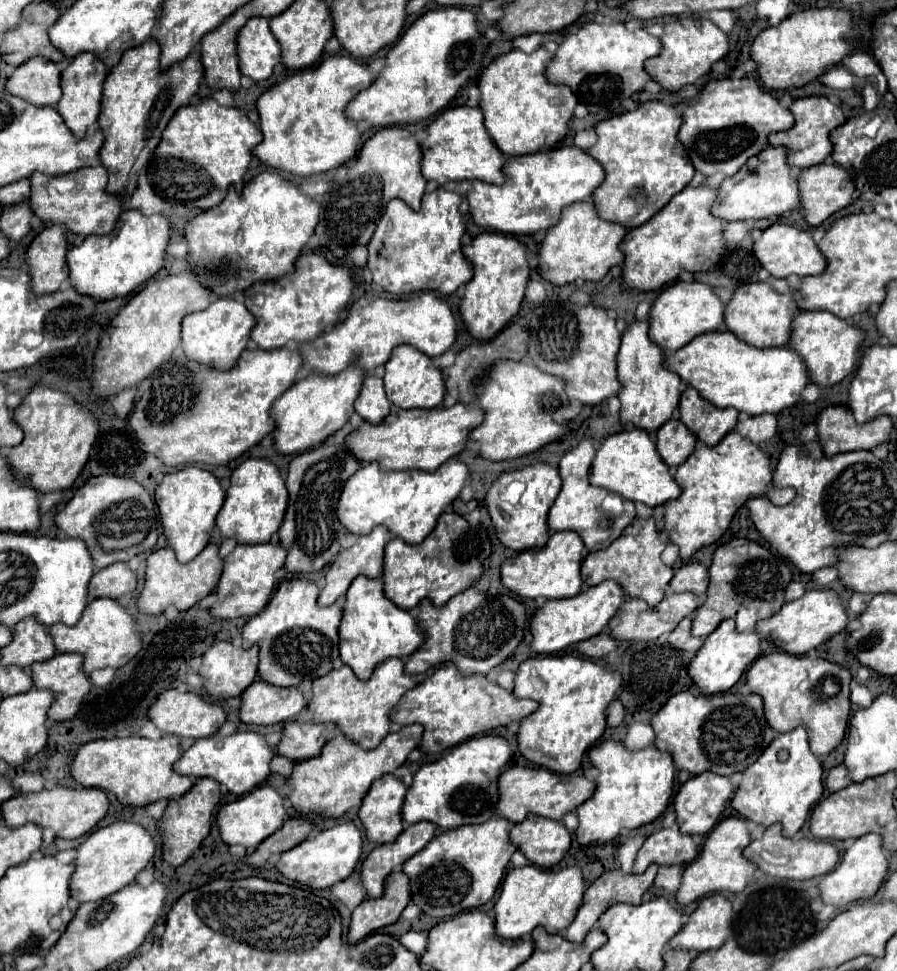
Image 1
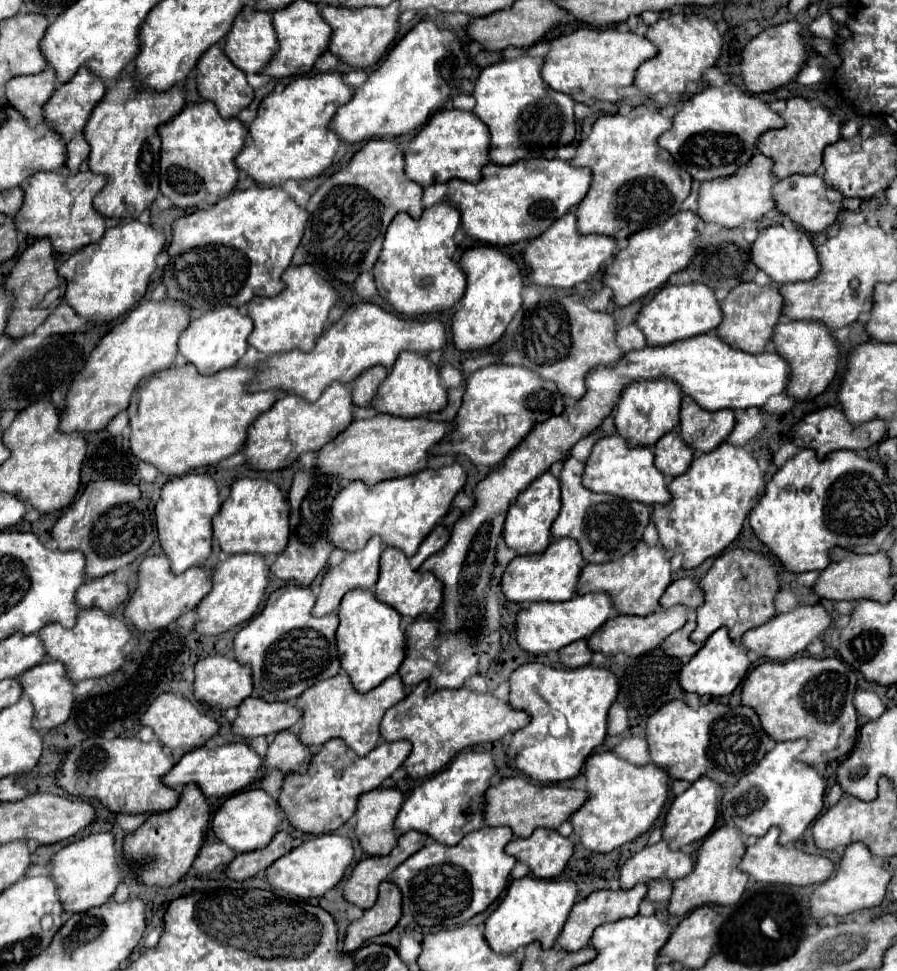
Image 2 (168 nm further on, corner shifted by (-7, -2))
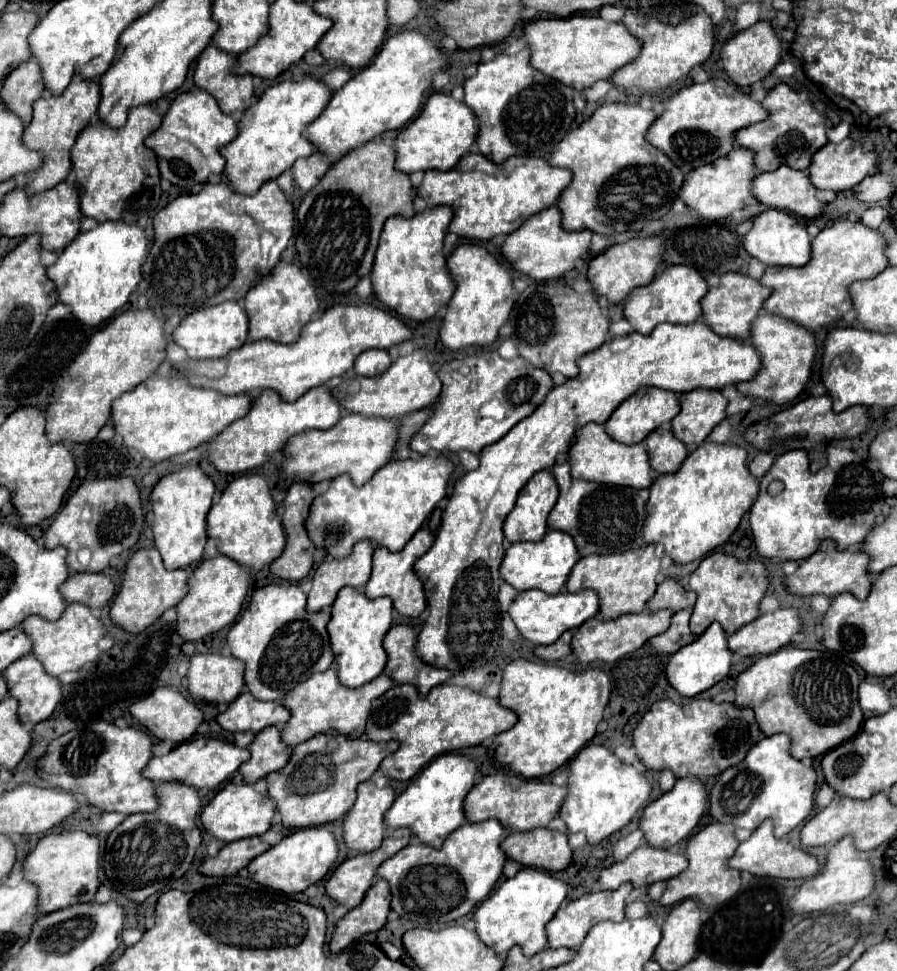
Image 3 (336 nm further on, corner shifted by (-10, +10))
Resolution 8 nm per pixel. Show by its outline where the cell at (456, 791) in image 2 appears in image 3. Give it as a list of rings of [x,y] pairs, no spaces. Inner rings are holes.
[[[443,754],[417,774],[411,784],[395,798],[395,804],[387,810],[387,828],[411,828],[411,834],[431,848],[441,848],[443,840],[465,822],[463,800],[473,788],[475,762],[459,754]]]

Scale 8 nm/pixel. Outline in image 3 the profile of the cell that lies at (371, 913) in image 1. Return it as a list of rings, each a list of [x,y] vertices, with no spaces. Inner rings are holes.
[[[377,880],[367,890],[367,896],[363,898],[363,902],[357,908],[349,910],[335,924],[335,932],[329,942],[329,952],[337,954],[337,952],[345,950],[353,940],[361,938],[363,934],[381,930],[387,922],[389,904],[391,904],[389,884],[385,880]]]

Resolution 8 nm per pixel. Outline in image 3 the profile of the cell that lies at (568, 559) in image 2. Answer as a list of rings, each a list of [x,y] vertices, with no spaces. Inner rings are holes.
[[[549,530],[543,536],[543,540],[539,540],[539,542],[515,542],[515,544],[511,544],[505,552],[505,558],[499,566],[499,572],[501,572],[501,578],[507,584],[511,584],[515,590],[539,588],[547,594],[559,594],[577,560],[579,560],[579,554],[577,554],[573,538],[565,532]]]

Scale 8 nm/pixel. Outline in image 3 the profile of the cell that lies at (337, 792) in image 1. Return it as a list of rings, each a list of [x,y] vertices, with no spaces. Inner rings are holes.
[[[317,734],[311,740],[305,740],[305,742],[301,742],[299,746],[293,748],[291,758],[285,764],[285,768],[265,776],[267,796],[271,796],[271,800],[275,800],[277,812],[279,812],[281,822],[283,822],[285,828],[323,826],[323,824],[333,822],[333,820],[337,820],[337,818],[341,818],[341,816],[345,816],[349,812],[349,808],[355,802],[357,784],[369,780],[373,776],[373,772],[379,768],[381,760],[385,756],[389,756],[389,754],[393,754],[397,748],[399,748],[397,742],[379,742],[379,744],[373,744],[365,736],[349,740],[347,736],[341,736],[341,734]]]

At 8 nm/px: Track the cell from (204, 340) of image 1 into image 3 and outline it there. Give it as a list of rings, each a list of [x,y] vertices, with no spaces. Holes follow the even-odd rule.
[[[221,302],[217,306],[195,310],[191,316],[185,316],[173,332],[173,340],[187,352],[193,360],[205,358],[223,358],[231,350],[237,350],[247,340],[247,314],[239,302]]]

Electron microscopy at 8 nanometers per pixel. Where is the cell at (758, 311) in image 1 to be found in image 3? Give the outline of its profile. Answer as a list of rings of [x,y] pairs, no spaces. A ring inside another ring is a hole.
[[[737,272],[723,274],[719,278],[719,286],[709,288],[707,296],[703,296],[705,324],[711,326],[713,332],[719,332],[721,336],[735,336],[737,340],[745,340],[749,336],[751,322],[757,318],[757,314],[769,294],[771,294],[771,290],[767,286],[759,284],[757,280],[753,280],[745,274],[737,274]]]

